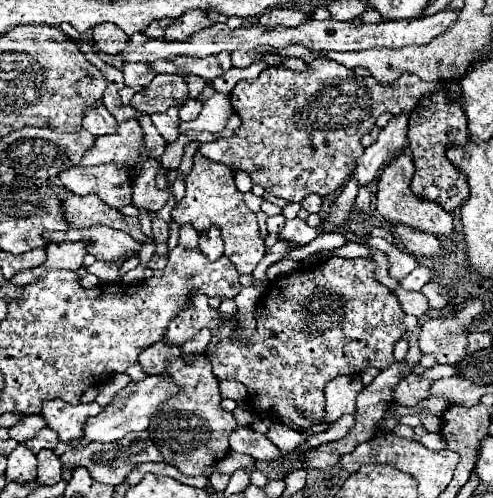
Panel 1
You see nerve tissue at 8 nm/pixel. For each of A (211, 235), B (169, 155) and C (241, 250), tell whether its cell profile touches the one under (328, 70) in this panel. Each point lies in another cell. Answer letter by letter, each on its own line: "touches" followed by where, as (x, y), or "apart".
A: apart
B: touches (207, 142)
C: touches (216, 161)

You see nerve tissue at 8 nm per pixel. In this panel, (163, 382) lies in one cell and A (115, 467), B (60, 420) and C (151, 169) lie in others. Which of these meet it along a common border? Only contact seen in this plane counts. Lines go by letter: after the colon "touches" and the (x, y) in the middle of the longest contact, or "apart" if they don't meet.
A: touches (110, 442)
B: touches (85, 423)
C: apart

